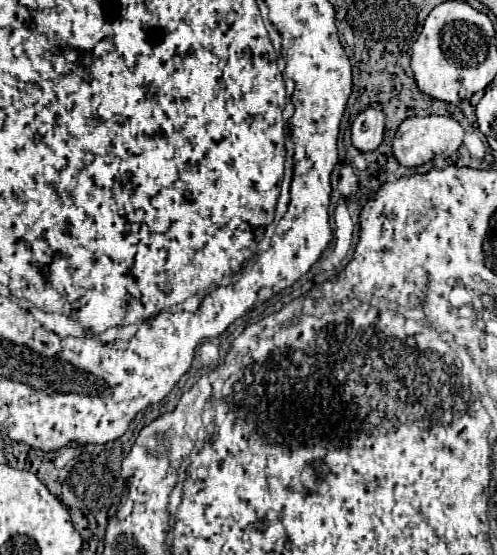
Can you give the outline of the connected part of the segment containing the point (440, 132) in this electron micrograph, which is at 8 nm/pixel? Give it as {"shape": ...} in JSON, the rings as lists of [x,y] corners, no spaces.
{"shape":[[[410,116],[398,126],[392,140],[392,150],[402,166],[414,168],[432,160],[438,154],[450,158],[460,148],[462,138],[464,138],[464,128],[450,116]]]}

